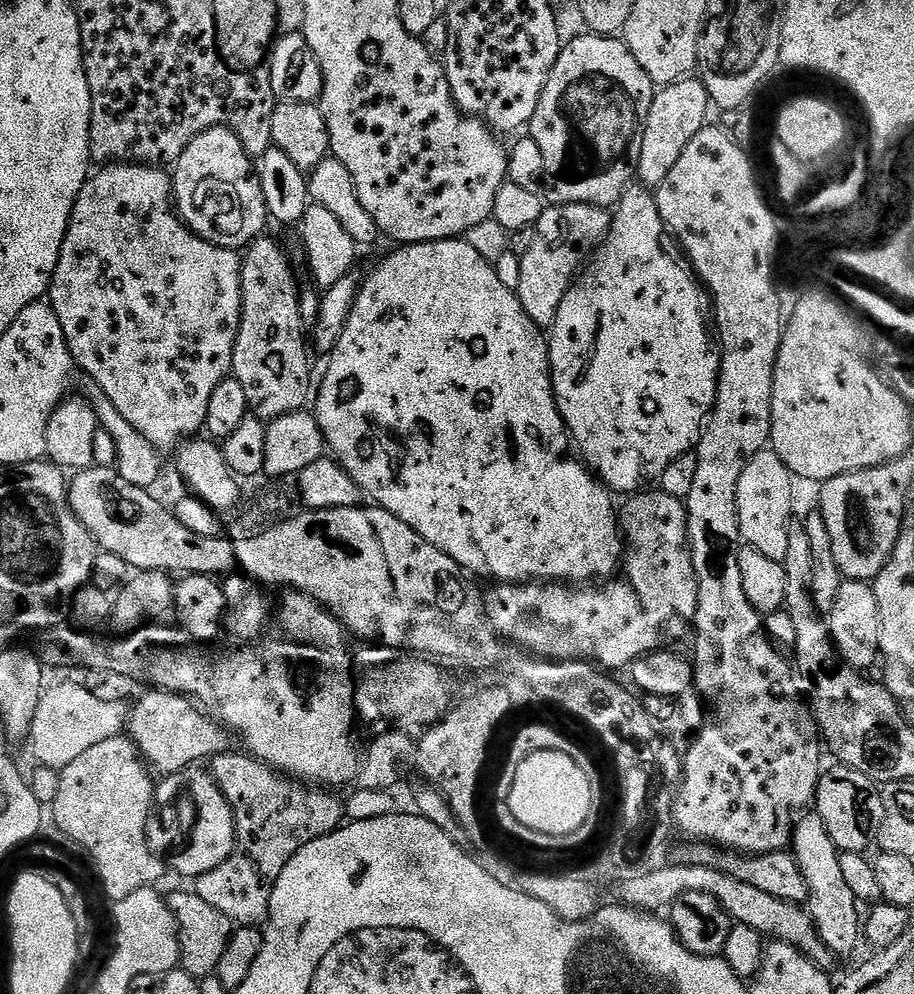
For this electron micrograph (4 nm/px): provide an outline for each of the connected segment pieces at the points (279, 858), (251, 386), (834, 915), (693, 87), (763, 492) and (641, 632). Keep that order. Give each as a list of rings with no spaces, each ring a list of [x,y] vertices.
[[[235,750],[219,752],[210,760],[210,771],[214,782],[220,787],[226,802],[230,802],[232,807],[236,823],[236,841],[230,858],[226,858],[222,866],[214,866],[210,874],[195,877],[194,891],[198,894],[198,898],[202,898],[202,902],[226,914],[226,918],[230,918],[233,925],[241,928],[255,928],[268,923],[270,894],[274,894],[274,886],[278,878],[282,878],[282,870],[286,870],[286,862],[290,862],[290,858],[294,858],[294,854],[298,854],[302,846],[323,836],[329,836],[335,828],[345,823],[346,817],[344,800],[336,797],[339,795],[335,791],[325,790],[319,786],[309,786],[294,780],[291,776],[276,771],[256,757],[240,752]]]
[[[264,239],[253,240],[242,256],[240,329],[232,355],[231,375],[242,382],[246,402],[254,416],[267,422],[301,411],[307,400],[309,403],[314,380],[312,384],[312,376],[308,373],[310,344],[299,309],[301,281],[296,281],[279,242]]]
[[[809,811],[797,819],[792,830],[790,851],[802,870],[802,878],[806,878],[806,911],[814,922],[822,942],[832,952],[833,957],[850,955],[859,944],[862,944],[862,908],[842,874],[839,861],[841,851],[830,838],[822,818],[816,811]]]
[[[685,78],[675,80],[672,84],[665,84],[652,97],[650,114],[646,118],[646,126],[642,134],[642,154],[638,154],[638,166],[636,167],[635,179],[643,184],[645,188],[654,190],[666,178],[670,178],[670,170],[674,170],[674,165],[678,163],[678,158],[682,158],[682,150],[690,146],[694,134],[698,134],[706,127],[704,120],[708,116],[710,101],[706,86],[699,78]]]
[[[771,450],[754,454],[746,470],[742,470],[742,478],[738,478],[738,522],[741,541],[747,547],[758,550],[758,554],[766,554],[766,558],[781,562],[786,558],[788,525],[794,520],[792,483],[794,477],[786,462],[782,462],[782,458],[778,458],[778,454]]]
[[[641,490],[625,500],[628,501],[624,508],[622,504],[618,512],[626,541],[626,559],[622,564],[624,580],[616,578],[603,586],[569,586],[564,582],[497,583],[486,592],[486,611],[490,626],[503,640],[545,660],[582,660],[612,670],[608,668],[627,669],[648,653],[667,649],[675,640],[683,638],[684,631],[687,628],[689,631],[696,619],[698,606],[698,582],[692,551],[688,548],[685,501],[670,498],[670,494],[659,490]]]

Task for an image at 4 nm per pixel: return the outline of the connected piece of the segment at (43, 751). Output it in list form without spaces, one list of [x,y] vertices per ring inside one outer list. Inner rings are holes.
[[[79,681],[49,685],[39,700],[38,711],[31,723],[28,746],[41,767],[60,771],[91,747],[121,735],[127,727],[129,711],[126,702],[101,701]]]

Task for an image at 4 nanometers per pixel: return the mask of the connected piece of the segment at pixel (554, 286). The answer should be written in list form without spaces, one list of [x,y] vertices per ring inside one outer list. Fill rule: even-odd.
[[[553,204],[545,207],[534,229],[536,237],[528,249],[523,249],[520,257],[522,279],[516,291],[516,297],[522,302],[522,310],[530,314],[541,330],[551,329],[568,287],[585,267],[589,257],[603,244],[611,225],[612,212],[593,204]]]

